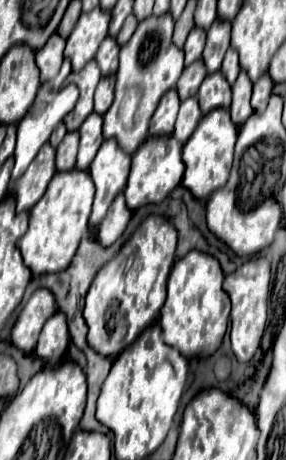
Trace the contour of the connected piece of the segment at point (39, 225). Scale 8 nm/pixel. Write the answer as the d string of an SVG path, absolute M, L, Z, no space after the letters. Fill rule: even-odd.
M71 170L71 174L55 174L47 186L47 194L29 210L29 230L21 238L21 256L33 276L61 272L69 266L77 252L77 246L85 234L89 234L89 214L93 204L95 186L91 176L83 170Z

